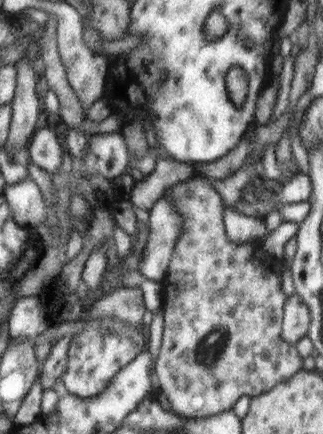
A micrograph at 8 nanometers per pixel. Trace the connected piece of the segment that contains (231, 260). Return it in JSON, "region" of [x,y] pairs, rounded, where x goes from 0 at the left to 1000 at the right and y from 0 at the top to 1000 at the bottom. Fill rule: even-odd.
{"region":[[[619,408],[616,412],[601,412],[579,424],[548,422],[533,424],[533,429],[520,429],[505,445],[508,454],[520,454],[539,472],[545,472],[545,491],[557,491],[563,495],[563,530],[557,530],[557,539],[551,539],[548,562],[539,562],[539,583],[536,590],[526,590],[523,618],[514,618],[511,636],[514,636],[514,661],[508,664],[505,680],[505,705],[498,707],[498,724],[505,728],[505,760],[502,760],[502,786],[495,786],[492,816],[486,823],[486,866],[495,873],[495,901],[511,908],[514,922],[520,922],[526,931],[523,945],[539,949],[539,954],[551,959],[570,959],[570,963],[625,963],[647,961],[656,956],[672,956],[681,949],[693,949],[697,945],[718,942],[724,926],[743,917],[749,910],[780,912],[814,906],[830,899],[830,894],[842,894],[842,889],[854,889],[861,880],[876,878],[879,873],[898,873],[904,866],[923,859],[929,853],[929,843],[935,843],[935,825],[916,816],[916,804],[910,797],[898,797],[898,788],[879,788],[879,783],[867,783],[867,737],[879,735],[873,726],[873,705],[882,705],[879,691],[885,691],[885,682],[867,668],[867,650],[861,650],[861,636],[842,636],[842,654],[817,654],[824,650],[824,631],[836,627],[836,599],[805,581],[805,576],[793,576],[793,571],[780,571],[780,558],[762,560],[731,560],[718,558],[718,553],[706,553],[700,548],[700,535],[693,535],[690,523],[690,502],[687,502],[687,459],[681,459],[681,449],[669,442],[669,438],[644,426],[638,410]],[[749,714],[762,714],[762,728],[793,728],[793,724],[805,724],[805,728],[817,728],[817,760],[780,760],[780,751],[786,751],[786,733],[762,733],[755,742],[762,747],[718,747],[718,724],[724,719],[749,719]],[[712,751],[731,751],[731,770],[718,774],[718,783],[731,779],[731,788],[737,788],[737,802],[718,811],[681,811],[681,806],[669,806],[681,793],[687,793],[687,783],[700,788],[706,779],[712,779]],[[638,783],[650,783],[650,793],[669,793],[669,797],[656,797],[656,806],[650,802],[638,802],[638,793],[625,793],[625,788],[638,788]],[[613,797],[625,797],[632,806],[625,806],[625,820],[613,820]]]}

